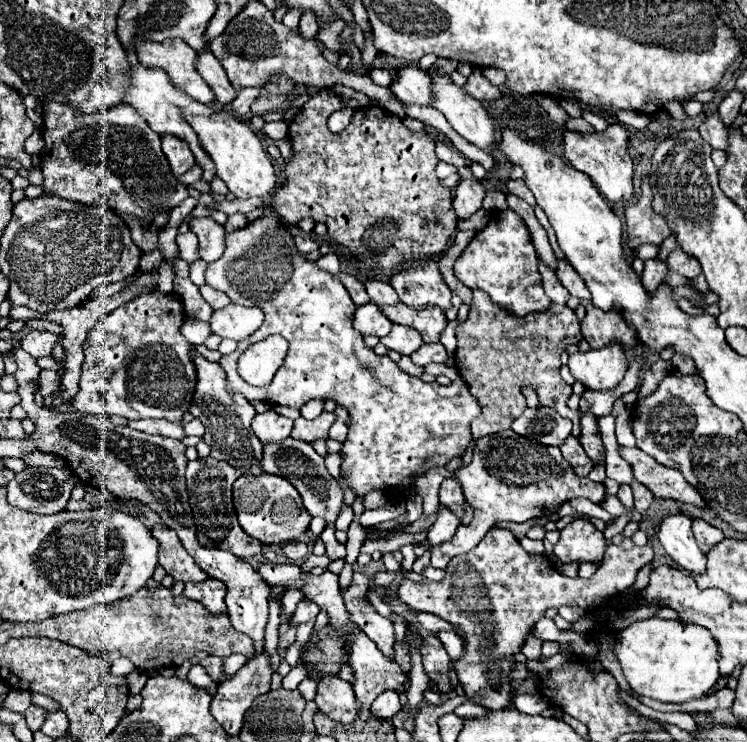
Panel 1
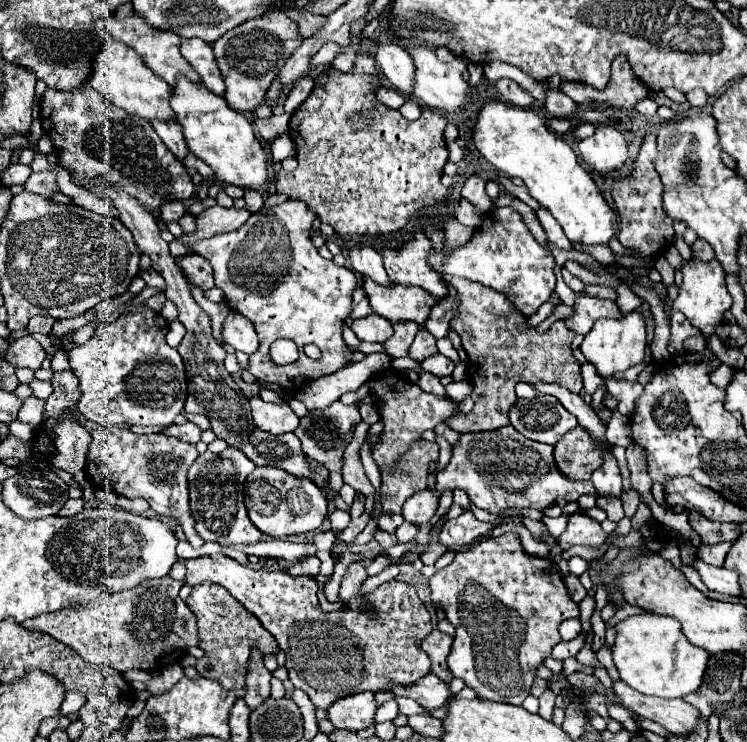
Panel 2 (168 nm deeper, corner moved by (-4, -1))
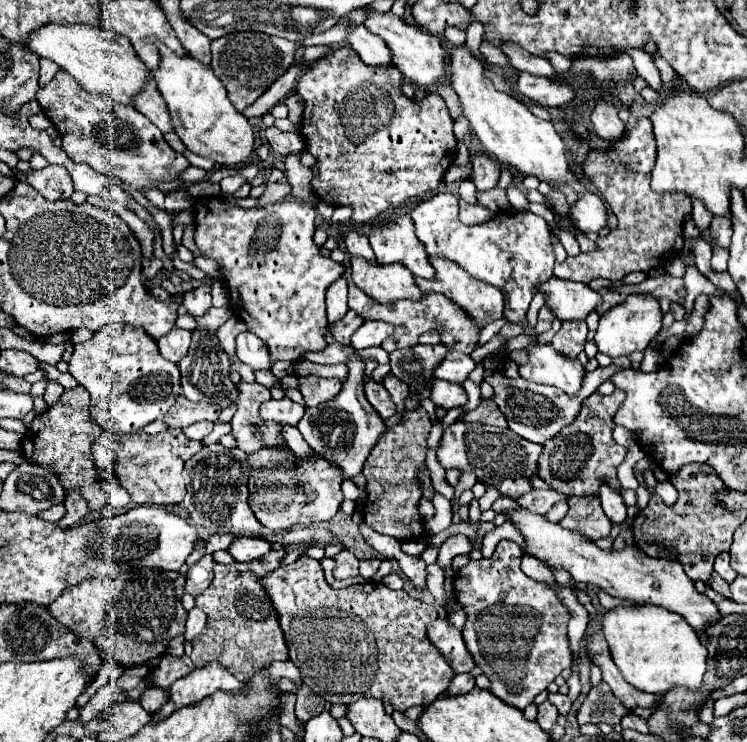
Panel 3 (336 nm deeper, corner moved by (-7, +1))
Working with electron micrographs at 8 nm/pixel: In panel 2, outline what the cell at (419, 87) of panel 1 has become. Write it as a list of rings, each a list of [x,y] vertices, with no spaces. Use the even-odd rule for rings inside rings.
[[[380,43],[376,47],[376,63],[388,81],[404,95],[412,95],[412,57],[398,43]]]

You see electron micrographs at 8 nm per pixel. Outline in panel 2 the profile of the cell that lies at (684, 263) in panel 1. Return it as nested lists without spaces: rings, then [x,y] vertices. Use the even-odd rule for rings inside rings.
[[[696,239],[692,245],[692,255],[702,261],[710,261],[710,259],[714,259],[714,249],[704,239]]]

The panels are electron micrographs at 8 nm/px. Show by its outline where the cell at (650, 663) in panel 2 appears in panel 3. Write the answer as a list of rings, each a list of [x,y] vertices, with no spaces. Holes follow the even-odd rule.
[[[655,605],[615,607],[603,619],[603,633],[611,657],[629,685],[647,693],[667,693],[673,687],[695,691],[705,673],[707,649],[689,623],[667,609]]]

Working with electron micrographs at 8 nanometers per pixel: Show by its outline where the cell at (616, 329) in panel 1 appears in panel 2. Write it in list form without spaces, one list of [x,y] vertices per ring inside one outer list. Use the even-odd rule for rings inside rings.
[[[578,293],[576,295],[576,303],[572,305],[574,309],[574,315],[572,319],[566,317],[564,323],[568,325],[568,329],[576,331],[578,335],[586,335],[594,321],[600,319],[600,317],[612,317],[612,319],[618,319],[622,313],[618,309],[618,305],[610,299],[598,299],[598,297],[590,297],[586,293]]]

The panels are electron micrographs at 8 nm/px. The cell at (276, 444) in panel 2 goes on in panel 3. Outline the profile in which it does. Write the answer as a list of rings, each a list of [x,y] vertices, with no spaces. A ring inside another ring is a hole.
[[[239,383],[239,403],[231,419],[231,435],[245,453],[261,451],[263,447],[287,447],[281,427],[259,417],[259,405],[267,399],[271,399],[267,387],[259,383]]]

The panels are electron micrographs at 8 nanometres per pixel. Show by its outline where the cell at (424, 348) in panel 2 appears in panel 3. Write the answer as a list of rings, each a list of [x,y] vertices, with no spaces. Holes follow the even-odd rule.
[[[415,345],[405,347],[389,355],[391,359],[391,373],[409,385],[413,381],[425,383],[429,377],[433,377],[433,369],[441,363],[441,359],[451,351],[447,345]]]

